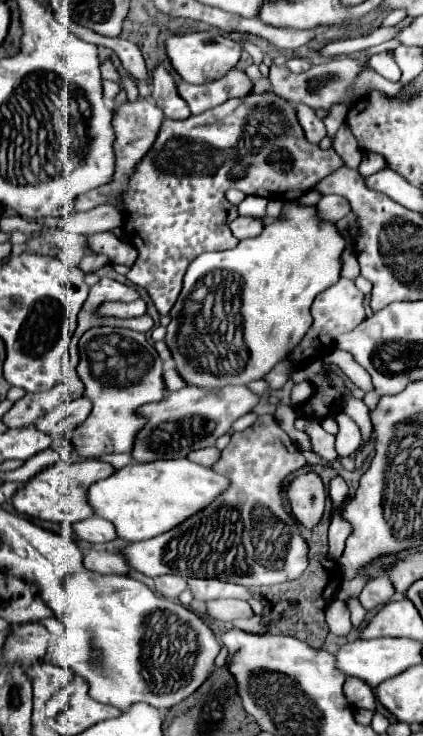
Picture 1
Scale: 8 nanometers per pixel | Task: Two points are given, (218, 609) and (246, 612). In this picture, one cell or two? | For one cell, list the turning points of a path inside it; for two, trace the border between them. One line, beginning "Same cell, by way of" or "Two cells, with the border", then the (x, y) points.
Same cell, by way of (232, 610)

